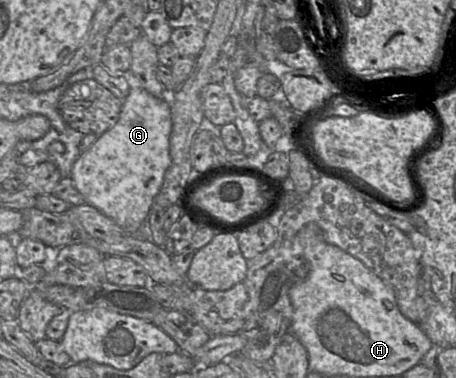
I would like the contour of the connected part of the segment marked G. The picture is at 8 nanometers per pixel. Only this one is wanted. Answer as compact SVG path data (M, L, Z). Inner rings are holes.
M132 86L122 102L117 123L80 153L72 167L71 180L87 204L104 213L126 233L141 236L141 227L171 164L171 103L169 98L155 97L140 86Z

